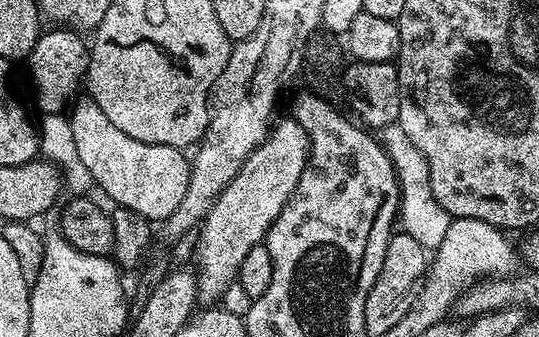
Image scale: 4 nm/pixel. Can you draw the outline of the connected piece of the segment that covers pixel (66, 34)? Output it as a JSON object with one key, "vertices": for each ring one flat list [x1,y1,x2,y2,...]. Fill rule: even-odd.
{"vertices":[[51,28,55,29,49,30,48,33,47,30,40,32,37,43,33,43,33,49,25,59,27,73,31,76,31,89,35,92,35,105,43,115,62,114,68,108,69,102,80,92,78,89,84,84,89,56,88,42,82,41,79,38,82,36,74,28]]}

